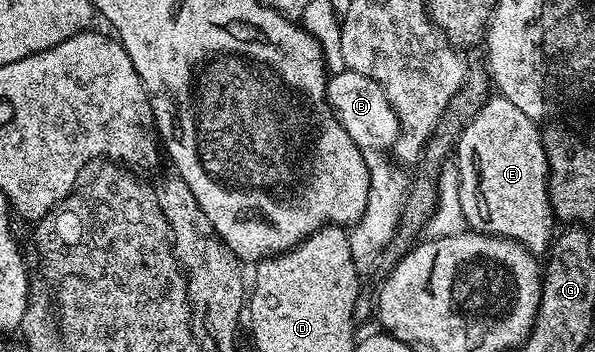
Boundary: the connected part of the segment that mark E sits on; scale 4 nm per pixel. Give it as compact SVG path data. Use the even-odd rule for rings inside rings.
M500 94L490 95L484 106L460 129L455 160L456 156L459 206L463 206L466 225L474 232L488 232L490 236L504 236L506 240L523 244L528 252L544 253L555 235L555 217L549 201L549 159L538 121L527 118L519 106L507 102Z

